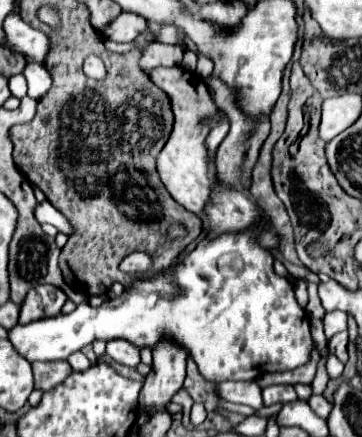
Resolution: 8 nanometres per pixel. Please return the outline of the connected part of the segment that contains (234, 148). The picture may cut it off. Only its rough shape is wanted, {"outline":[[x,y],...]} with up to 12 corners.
{"outline":[[210,82],[230,132],[216,152],[216,176],[244,190],[258,150],[268,118],[248,120],[234,94]]}

